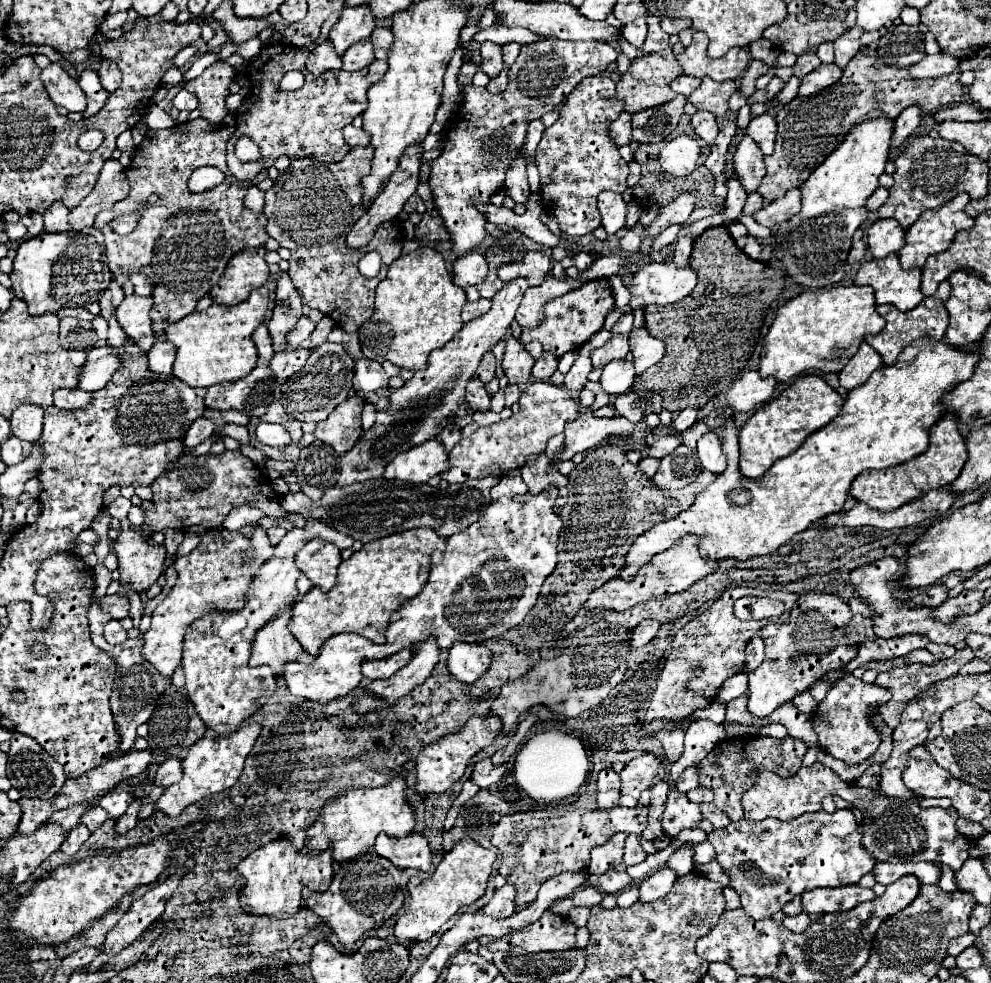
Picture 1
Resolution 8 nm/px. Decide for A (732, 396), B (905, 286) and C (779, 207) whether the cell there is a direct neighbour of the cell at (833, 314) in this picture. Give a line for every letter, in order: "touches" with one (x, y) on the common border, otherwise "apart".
A: touches (766, 377)
B: touches (871, 287)
C: apart

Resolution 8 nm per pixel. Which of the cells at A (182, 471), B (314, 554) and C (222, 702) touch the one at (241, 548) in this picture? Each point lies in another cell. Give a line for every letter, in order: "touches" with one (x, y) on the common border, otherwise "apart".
A: touches (214, 527)
B: apart
C: touches (225, 610)

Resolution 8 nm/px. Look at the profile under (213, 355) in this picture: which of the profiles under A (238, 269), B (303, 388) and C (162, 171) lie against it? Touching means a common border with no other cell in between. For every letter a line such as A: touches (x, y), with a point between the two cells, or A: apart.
A: touches (240, 301)
B: apart
C: touches (177, 320)

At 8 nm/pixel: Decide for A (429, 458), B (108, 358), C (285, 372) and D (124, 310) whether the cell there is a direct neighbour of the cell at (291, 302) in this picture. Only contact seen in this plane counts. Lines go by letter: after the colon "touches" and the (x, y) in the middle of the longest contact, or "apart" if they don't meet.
A: apart
B: apart
C: touches (283, 352)
D: apart

